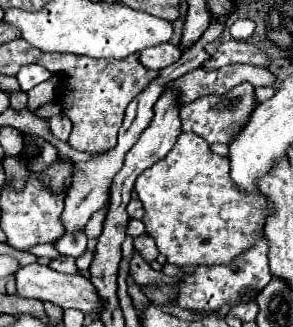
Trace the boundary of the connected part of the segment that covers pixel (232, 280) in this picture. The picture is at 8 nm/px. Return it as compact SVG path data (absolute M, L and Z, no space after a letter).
M261 237L257 241L255 247L247 249L245 253L241 253L239 257L233 259L231 265L213 265L213 267L197 267L197 271L193 275L185 275L181 277L181 285L179 285L179 295L177 295L177 305L183 309L205 309L205 311L219 311L223 305L231 303L231 301L243 301L241 291L245 287L255 287L255 289L263 289L269 281L269 261L267 261L267 241L265 237Z

